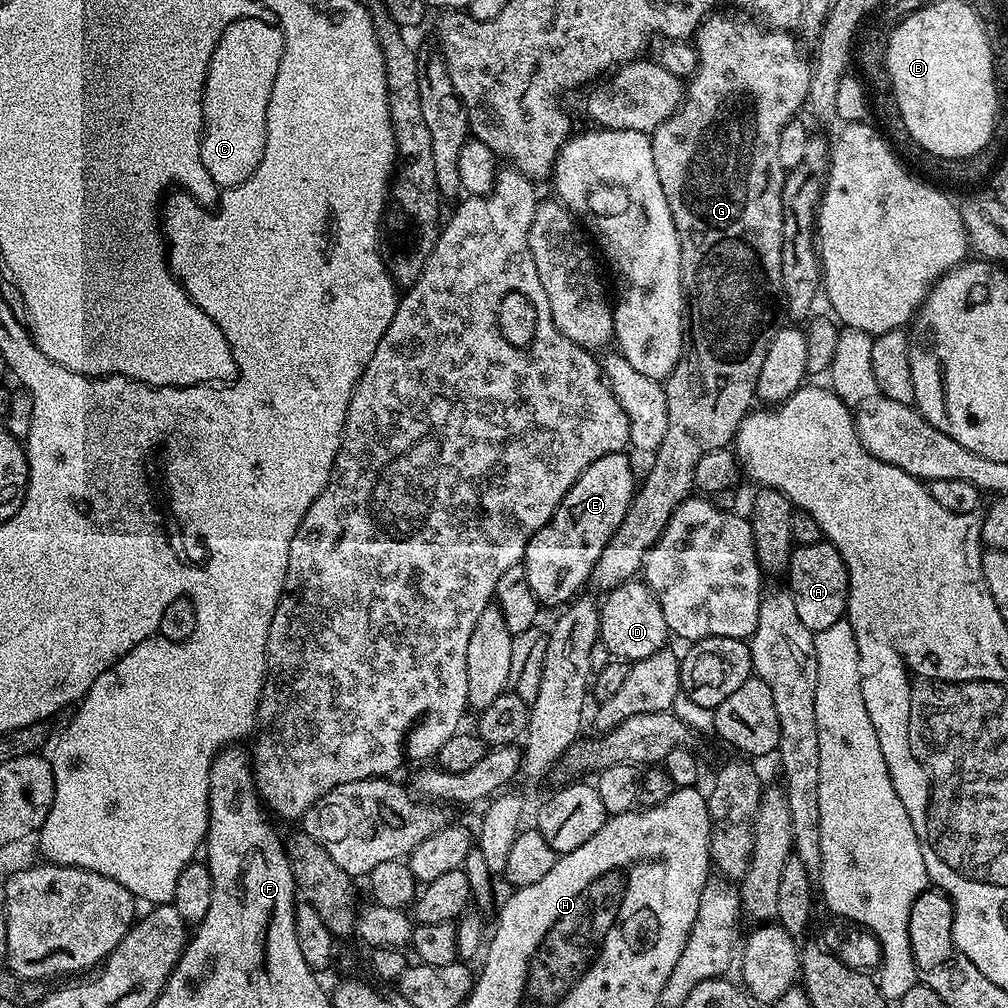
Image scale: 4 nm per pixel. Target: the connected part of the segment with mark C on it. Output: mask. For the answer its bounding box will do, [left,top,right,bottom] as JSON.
[199,18,284,189]

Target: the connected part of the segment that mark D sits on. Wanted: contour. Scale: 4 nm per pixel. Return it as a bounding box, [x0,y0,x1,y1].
[599,578,670,662]

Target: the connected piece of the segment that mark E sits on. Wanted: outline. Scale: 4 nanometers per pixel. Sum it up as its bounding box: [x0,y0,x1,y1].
[522,452,638,605]

